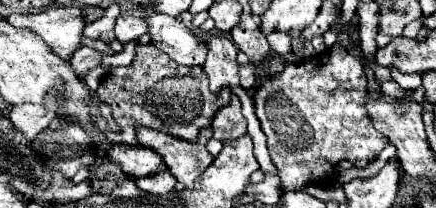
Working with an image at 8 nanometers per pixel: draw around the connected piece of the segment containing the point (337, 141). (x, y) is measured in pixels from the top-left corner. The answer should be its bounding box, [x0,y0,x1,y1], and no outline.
[251,44,389,190]

